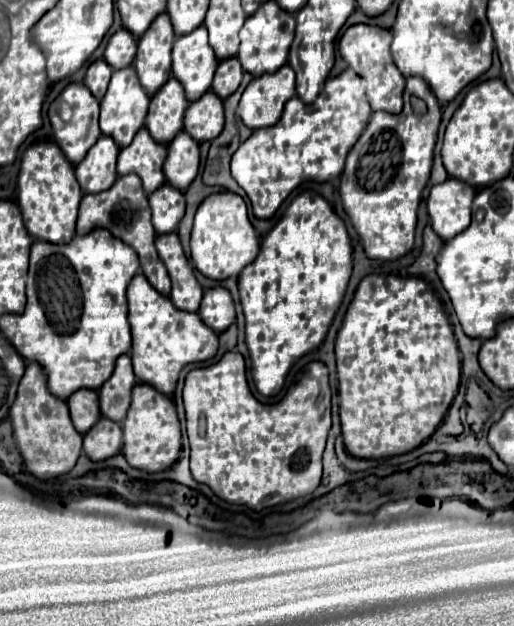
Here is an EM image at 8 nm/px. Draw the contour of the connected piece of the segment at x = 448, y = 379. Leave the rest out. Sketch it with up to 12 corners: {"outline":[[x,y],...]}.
{"outline":[[366,276],[334,351],[354,458],[418,448],[460,350],[422,278]]}

